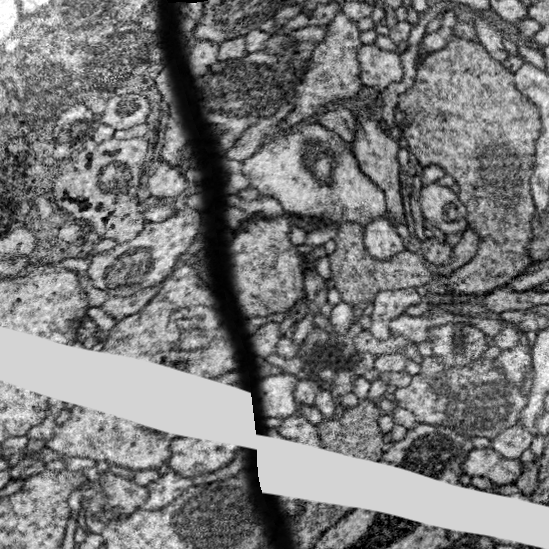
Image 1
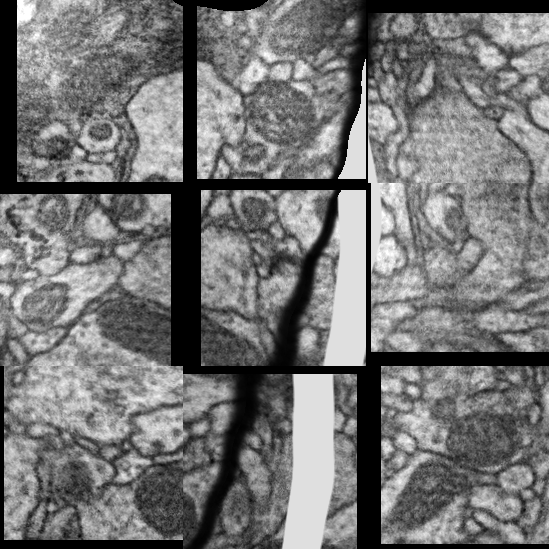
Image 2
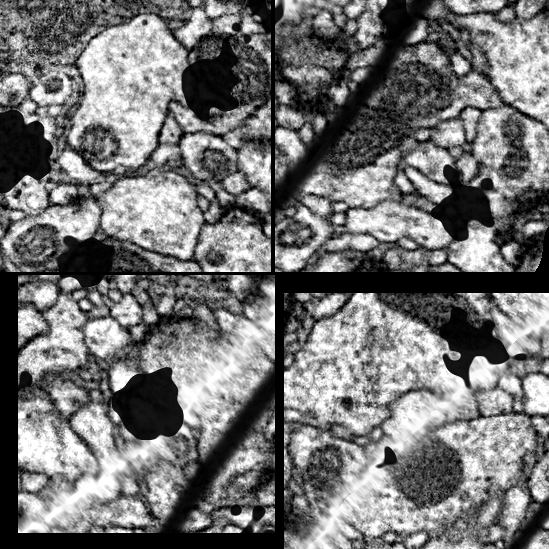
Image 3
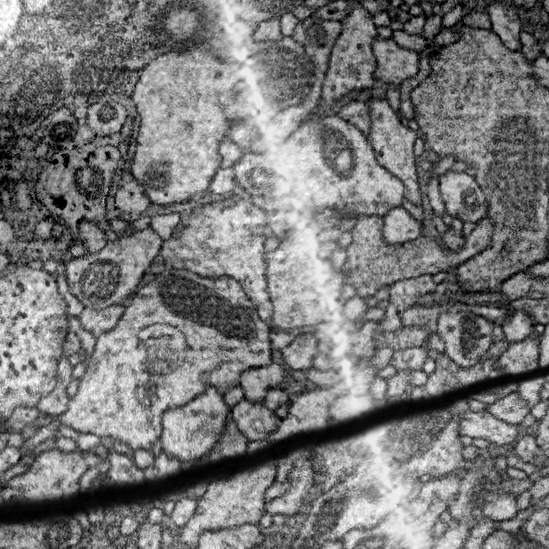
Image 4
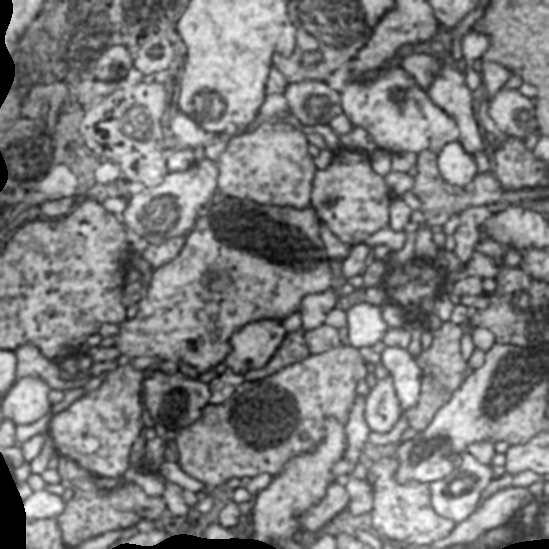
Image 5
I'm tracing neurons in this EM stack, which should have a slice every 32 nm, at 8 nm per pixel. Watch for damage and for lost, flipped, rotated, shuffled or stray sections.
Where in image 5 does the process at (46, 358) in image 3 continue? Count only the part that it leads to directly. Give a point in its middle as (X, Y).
(412, 21)

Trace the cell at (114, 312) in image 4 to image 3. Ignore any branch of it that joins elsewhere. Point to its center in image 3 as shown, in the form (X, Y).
(321, 309)

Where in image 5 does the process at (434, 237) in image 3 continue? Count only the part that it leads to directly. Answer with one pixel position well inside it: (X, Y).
(543, 454)

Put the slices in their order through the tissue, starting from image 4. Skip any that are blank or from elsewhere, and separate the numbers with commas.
4, 1, 2, 5, 3

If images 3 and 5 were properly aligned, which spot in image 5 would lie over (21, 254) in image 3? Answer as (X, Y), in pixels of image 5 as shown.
(145, 225)

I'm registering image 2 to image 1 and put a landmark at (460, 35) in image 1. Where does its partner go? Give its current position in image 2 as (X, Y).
(442, 82)

